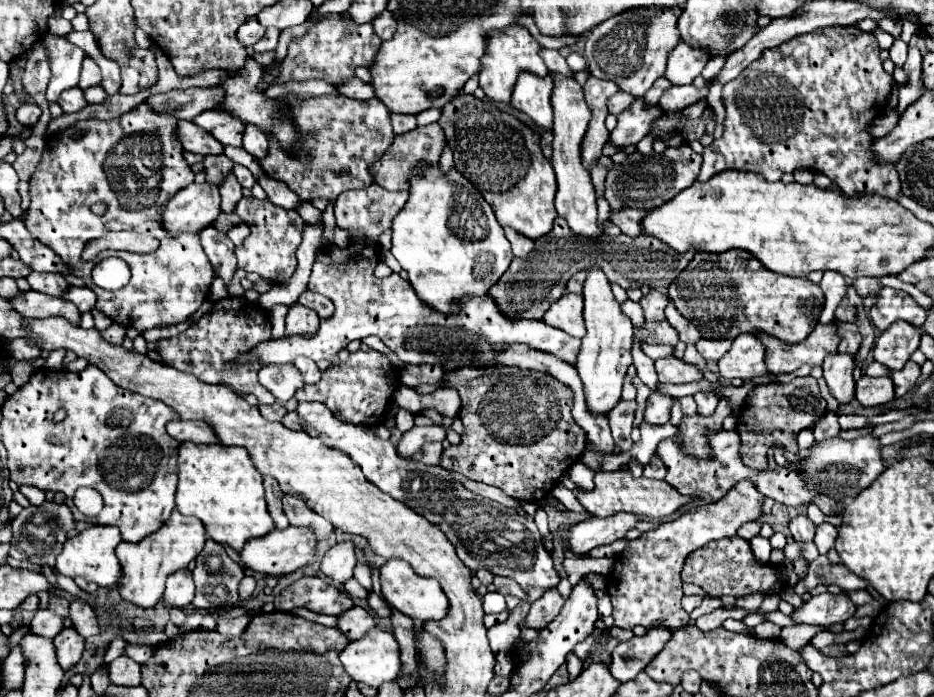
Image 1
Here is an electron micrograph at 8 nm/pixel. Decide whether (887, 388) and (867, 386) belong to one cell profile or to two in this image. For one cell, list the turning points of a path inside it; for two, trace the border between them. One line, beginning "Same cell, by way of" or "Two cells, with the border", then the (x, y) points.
Same cell, by way of (878, 393)

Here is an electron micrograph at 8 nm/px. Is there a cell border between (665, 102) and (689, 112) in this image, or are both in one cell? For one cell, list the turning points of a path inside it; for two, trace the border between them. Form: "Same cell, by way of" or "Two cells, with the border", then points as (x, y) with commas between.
Two cells, with the border (682, 112), (687, 107), (690, 107), (691, 105), (694, 105), (695, 103), (698, 103), (701, 100), (707, 100)

